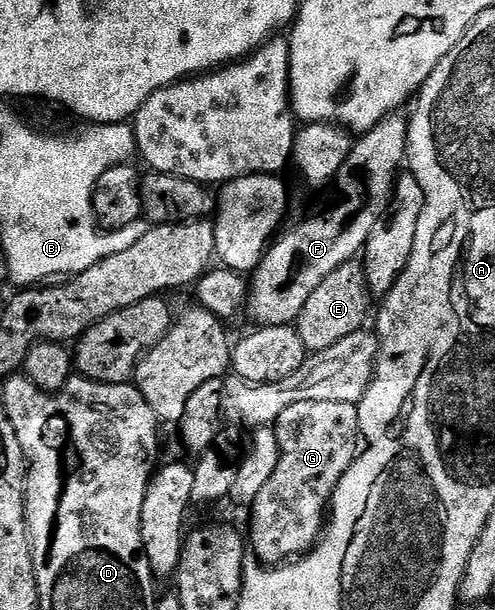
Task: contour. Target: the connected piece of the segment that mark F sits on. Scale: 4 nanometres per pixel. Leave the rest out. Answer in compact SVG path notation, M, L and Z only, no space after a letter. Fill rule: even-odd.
M391 113L373 130L356 139L349 158L336 176L335 190L343 199L320 216L301 221L292 232L284 231L268 247L263 261L250 273L245 316L265 328L294 325L313 290L333 270L350 263L362 251L374 223L390 204L395 181L406 159L409 128L404 113Z

